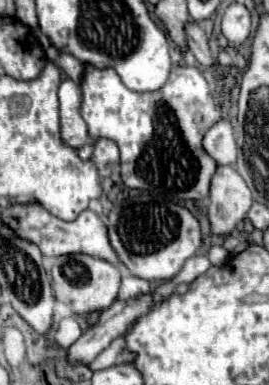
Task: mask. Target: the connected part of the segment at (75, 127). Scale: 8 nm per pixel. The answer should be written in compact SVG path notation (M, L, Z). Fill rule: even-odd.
M71 79L61 81L59 103L61 103L63 139L67 139L67 145L79 149L85 143L89 143L87 123L81 117L81 87Z

